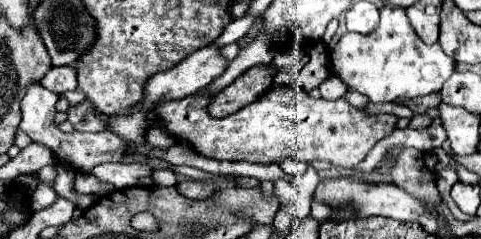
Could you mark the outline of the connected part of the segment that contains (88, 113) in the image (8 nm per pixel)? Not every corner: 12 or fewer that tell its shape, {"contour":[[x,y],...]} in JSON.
{"contour":[[88,99],[70,105],[68,121],[76,131],[108,129]]}

